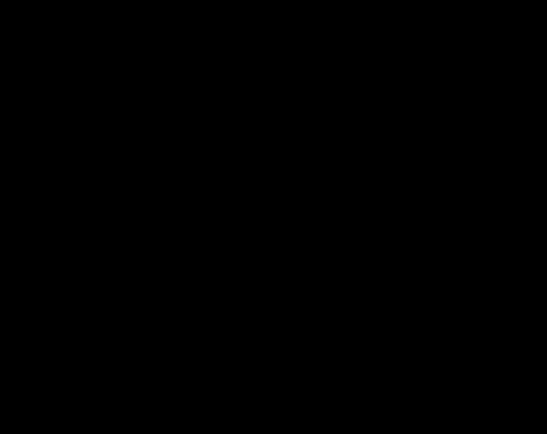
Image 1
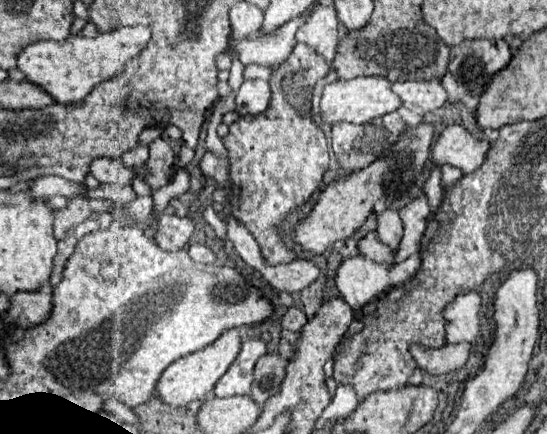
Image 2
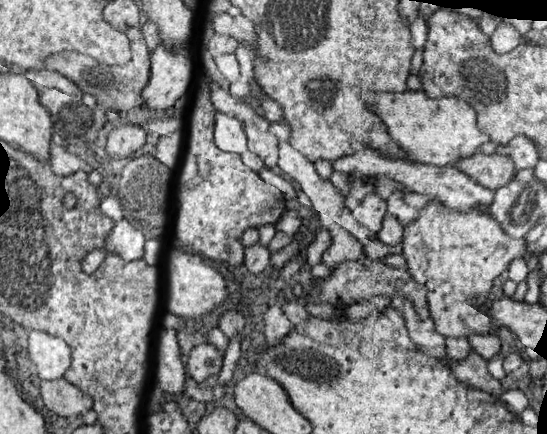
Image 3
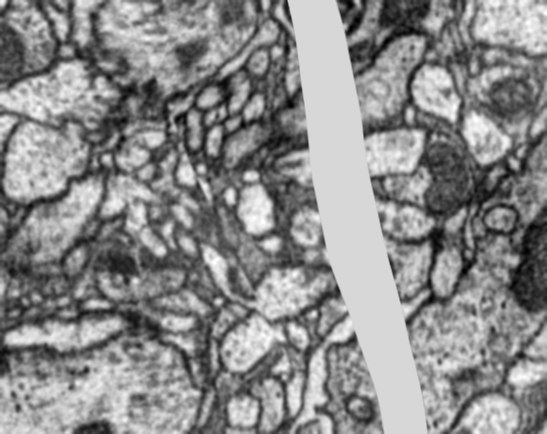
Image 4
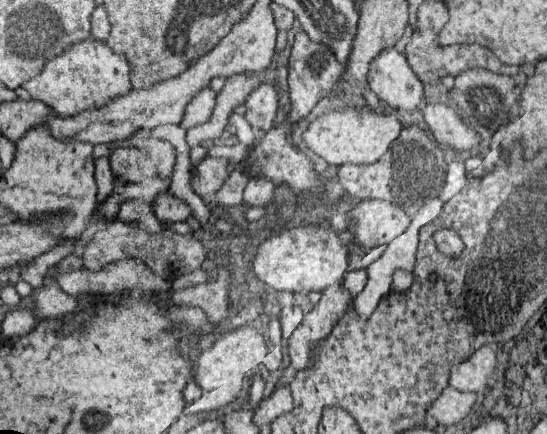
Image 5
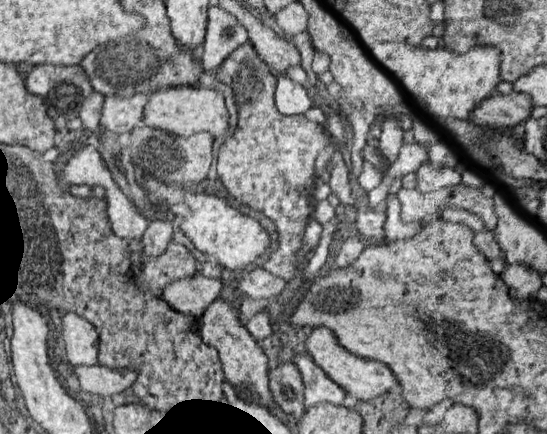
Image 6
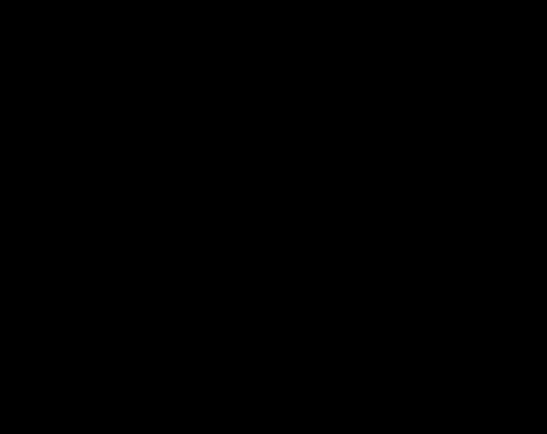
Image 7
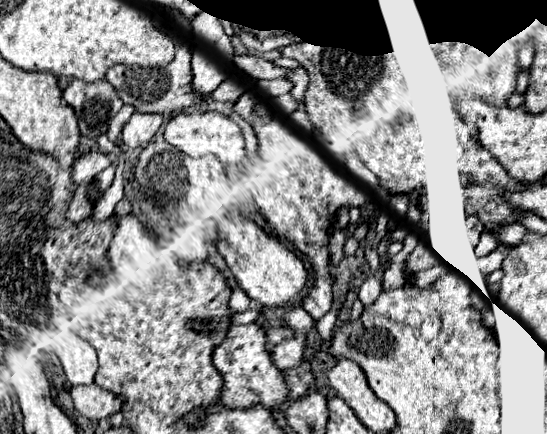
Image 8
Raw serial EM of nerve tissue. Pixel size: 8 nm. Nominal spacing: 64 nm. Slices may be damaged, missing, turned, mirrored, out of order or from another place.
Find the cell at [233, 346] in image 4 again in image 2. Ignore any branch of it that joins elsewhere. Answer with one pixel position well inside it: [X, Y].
[191, 377]

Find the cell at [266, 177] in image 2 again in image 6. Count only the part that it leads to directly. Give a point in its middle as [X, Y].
[268, 162]

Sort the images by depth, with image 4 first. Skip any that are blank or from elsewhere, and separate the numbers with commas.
4, 5, 3, 8, 6, 2

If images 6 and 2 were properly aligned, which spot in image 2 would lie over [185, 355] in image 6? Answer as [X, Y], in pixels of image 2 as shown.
[365, 339]

